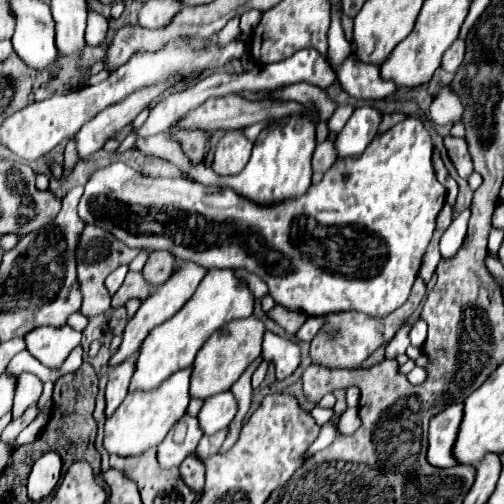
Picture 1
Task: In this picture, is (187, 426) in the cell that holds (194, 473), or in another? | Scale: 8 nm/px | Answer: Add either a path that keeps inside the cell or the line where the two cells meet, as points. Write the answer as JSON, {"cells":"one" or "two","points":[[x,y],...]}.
{"cells":"two","points":[[179,468],[179,466],[182,464],[182,461],[184,461],[184,459],[188,457],[188,455],[195,453]]}

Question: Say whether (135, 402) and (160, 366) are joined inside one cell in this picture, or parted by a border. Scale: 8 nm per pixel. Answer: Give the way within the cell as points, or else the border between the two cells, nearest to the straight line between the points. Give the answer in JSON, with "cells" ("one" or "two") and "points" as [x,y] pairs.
{"cells":"two","points":[[129,392],[137,390],[147,391],[156,388],[168,379],[170,375],[176,374],[176,371],[193,366]]}

